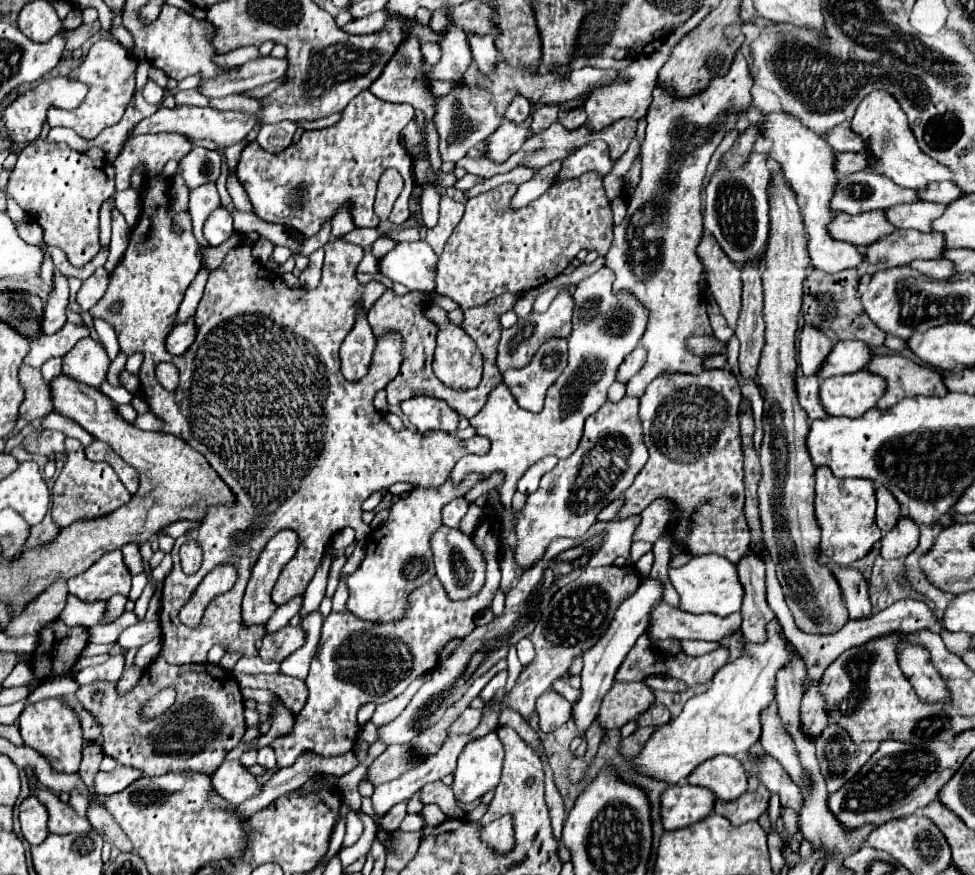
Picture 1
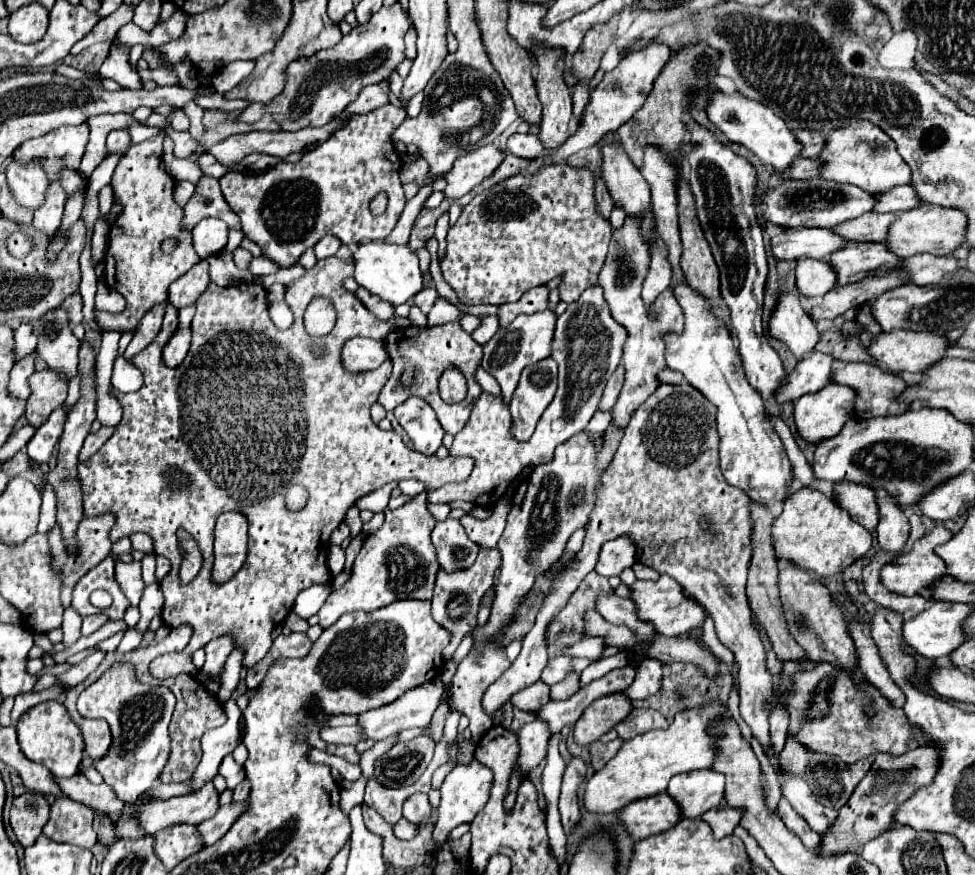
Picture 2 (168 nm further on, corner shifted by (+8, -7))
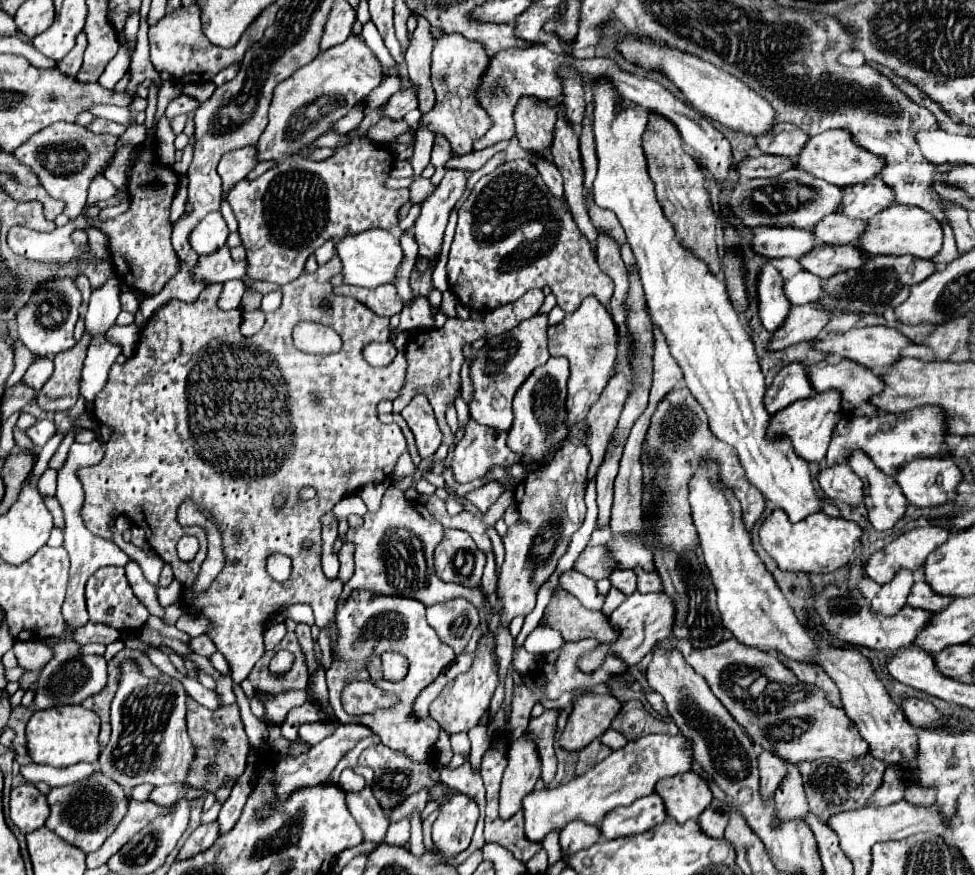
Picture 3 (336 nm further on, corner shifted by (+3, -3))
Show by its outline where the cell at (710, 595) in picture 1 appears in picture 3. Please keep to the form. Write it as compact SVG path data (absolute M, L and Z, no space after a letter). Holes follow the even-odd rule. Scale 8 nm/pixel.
M638 590L634 594L630 594L612 614L610 614L610 622L612 626L620 628L620 642L616 644L602 644L600 648L596 648L594 652L590 652L588 656L584 656L580 660L580 670L584 672L592 672L596 670L606 652L618 652L620 658L624 662L628 662L628 666L638 664L654 646L656 640L660 638L668 638L674 632L674 622L676 622L676 604L672 600L672 596L668 596L666 592L654 592L654 594L640 594Z

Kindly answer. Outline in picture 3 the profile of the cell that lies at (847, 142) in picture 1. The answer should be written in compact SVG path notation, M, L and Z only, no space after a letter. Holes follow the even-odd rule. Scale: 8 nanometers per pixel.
M776 124L776 130L768 134L768 138L758 138L758 148L766 154L786 156L796 160L810 140L810 134L800 130L794 124Z

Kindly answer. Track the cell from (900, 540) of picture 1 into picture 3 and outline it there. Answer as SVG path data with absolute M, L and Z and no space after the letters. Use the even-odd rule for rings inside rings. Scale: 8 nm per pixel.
M860 450L852 452L848 466L864 482L864 494L866 494L864 504L868 508L870 524L878 532L894 528L904 518L906 506L908 506L896 480L888 478L886 474L880 474L880 470L872 466L872 460Z

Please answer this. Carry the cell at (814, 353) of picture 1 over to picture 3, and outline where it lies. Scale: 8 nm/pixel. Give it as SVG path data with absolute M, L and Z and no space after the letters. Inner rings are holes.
M770 262L762 268L762 274L760 274L758 300L760 300L758 310L760 310L762 326L768 332L776 332L788 318L792 304L784 294L784 278Z

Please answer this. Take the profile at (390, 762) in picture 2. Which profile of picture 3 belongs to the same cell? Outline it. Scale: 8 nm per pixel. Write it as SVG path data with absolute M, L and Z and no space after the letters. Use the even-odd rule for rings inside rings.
M374 744L370 748L366 748L360 758L358 758L360 766L370 766L374 770L374 784L372 784L372 792L376 794L376 798L380 800L382 808L386 810L386 814L400 804L400 800L408 798L412 792L420 790L420 788L428 788L434 792L434 800L438 800L442 796L442 788L438 786L438 782L432 782L428 776L430 770L430 762L416 762L410 756L406 756L404 752L392 750L384 744Z

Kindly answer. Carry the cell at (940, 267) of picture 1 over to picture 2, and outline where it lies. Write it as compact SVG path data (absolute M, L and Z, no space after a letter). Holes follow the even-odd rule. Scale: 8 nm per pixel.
M891 272L885 276L871 276L863 278L863 282L847 284L847 286L835 286L823 296L823 302L819 306L813 306L809 310L811 320L817 324L819 320L835 320L837 316L845 314L849 308L857 308L865 302L875 300L879 294L907 282L907 278L901 272Z

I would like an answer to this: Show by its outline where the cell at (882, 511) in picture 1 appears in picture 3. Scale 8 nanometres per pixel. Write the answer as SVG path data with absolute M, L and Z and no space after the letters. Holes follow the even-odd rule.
M848 464L822 468L818 474L818 482L826 498L832 502L842 502L852 508L864 502L862 480L848 468Z

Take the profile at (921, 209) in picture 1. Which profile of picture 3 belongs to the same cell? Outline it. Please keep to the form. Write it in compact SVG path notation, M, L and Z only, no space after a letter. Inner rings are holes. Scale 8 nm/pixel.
M832 214L832 218L824 218L824 222L814 228L814 234L820 244L854 244L864 234L866 226L868 224L864 220L852 220L844 214Z

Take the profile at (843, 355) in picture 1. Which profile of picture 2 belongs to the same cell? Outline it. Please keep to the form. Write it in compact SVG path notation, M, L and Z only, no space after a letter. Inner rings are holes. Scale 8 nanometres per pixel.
M813 352L811 356L799 360L797 366L787 374L785 386L779 386L775 392L775 400L779 404L795 402L803 394L819 392L831 382L831 370L833 358L821 352Z

